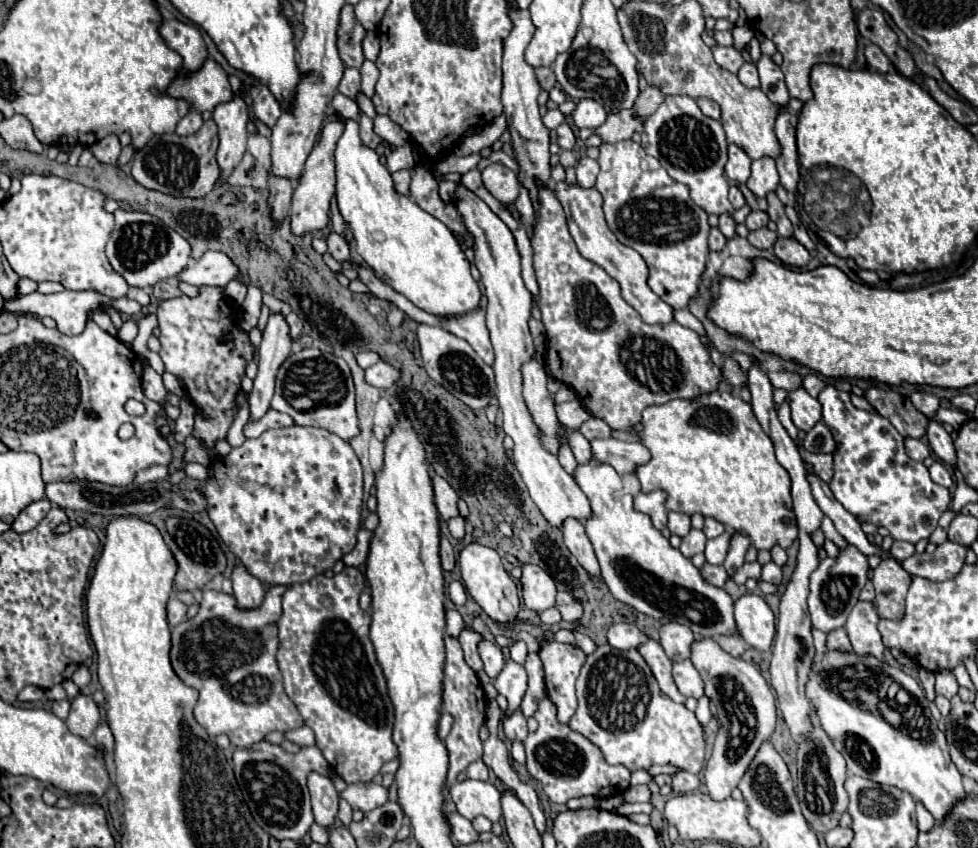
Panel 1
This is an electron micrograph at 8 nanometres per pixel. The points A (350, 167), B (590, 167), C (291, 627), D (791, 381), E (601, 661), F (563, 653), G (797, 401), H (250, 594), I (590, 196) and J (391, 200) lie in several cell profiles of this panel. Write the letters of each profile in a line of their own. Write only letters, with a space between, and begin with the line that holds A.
A J
B
C
D
E
F
G
H
I

